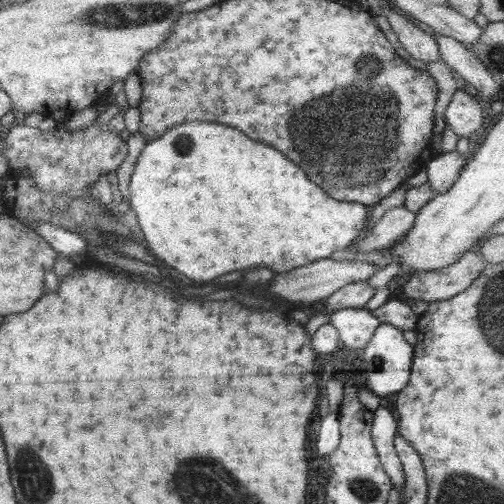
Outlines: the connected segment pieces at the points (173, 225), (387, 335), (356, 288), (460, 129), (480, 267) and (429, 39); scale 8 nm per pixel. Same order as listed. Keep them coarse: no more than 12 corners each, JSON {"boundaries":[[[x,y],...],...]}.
{"boundaries":[[[224,124],[147,141],[129,188],[194,282],[352,249],[366,205]],[[381,323],[362,350],[366,384],[384,398],[408,384],[413,346]],[[368,280],[339,288],[324,302],[330,315],[362,309],[376,294]],[[458,89],[444,118],[469,138],[489,113],[479,98]],[[465,252],[450,267],[418,270],[404,292],[414,300],[449,300],[488,266]],[[390,4],[378,12],[408,54],[425,63],[440,59],[432,35]]]}

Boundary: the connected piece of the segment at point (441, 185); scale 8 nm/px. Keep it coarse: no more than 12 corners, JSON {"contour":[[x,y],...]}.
{"contour":[[458,151],[441,152],[426,164],[436,194],[456,182],[465,165]]}

